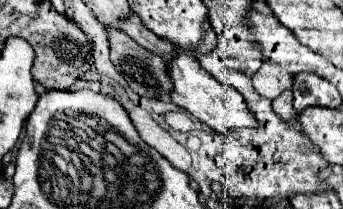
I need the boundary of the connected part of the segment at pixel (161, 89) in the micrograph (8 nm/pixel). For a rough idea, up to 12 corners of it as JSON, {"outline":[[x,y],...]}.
{"outline":[[107,28],[111,62],[133,92],[159,98],[173,86],[161,56]]}

